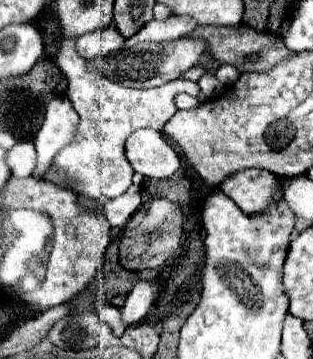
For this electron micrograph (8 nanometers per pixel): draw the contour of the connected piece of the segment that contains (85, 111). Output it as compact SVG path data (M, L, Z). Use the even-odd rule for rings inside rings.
M65 37L59 41L57 65L69 81L67 97L79 115L79 125L73 141L55 155L53 161L55 183L59 187L67 187L75 191L77 195L91 197L97 201L113 199L131 187L133 169L125 159L125 151L123 151L129 133L143 127L161 131L163 125L169 121L169 117L177 111L173 97L177 93L189 93L197 97L199 93L197 85L183 77L151 89L131 89L117 85L103 75L91 73L87 69L87 63L75 53L75 41Z

